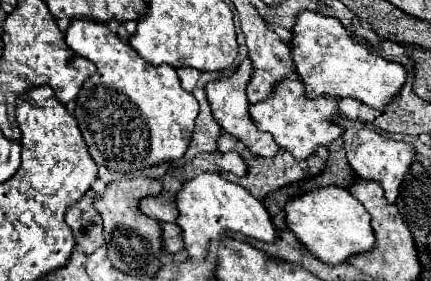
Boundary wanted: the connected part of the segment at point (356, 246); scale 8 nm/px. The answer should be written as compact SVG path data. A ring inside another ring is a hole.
M319 187L285 203L285 223L297 239L323 263L339 265L355 253L373 249L375 235L365 207L343 187Z

